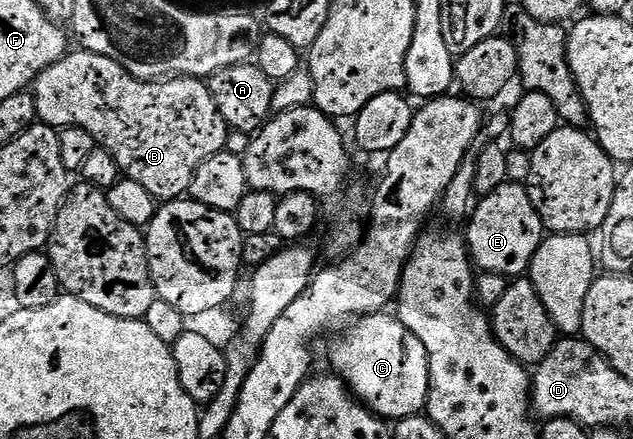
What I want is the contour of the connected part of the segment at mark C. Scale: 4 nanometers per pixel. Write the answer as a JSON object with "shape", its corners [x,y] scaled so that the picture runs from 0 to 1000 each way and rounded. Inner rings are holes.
{"shape":[[[618,711],[567,724],[518,795],[523,847],[550,879],[555,902],[586,941],[624,964],[671,938],[679,827],[673,790]]]}

